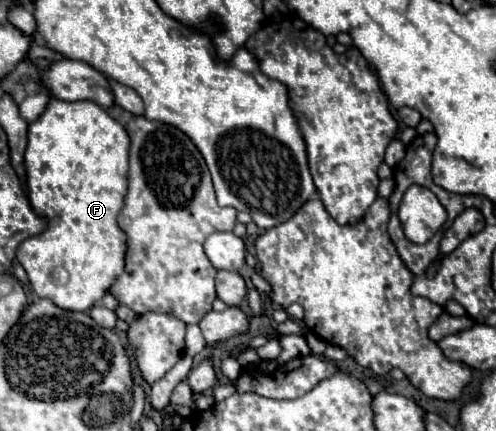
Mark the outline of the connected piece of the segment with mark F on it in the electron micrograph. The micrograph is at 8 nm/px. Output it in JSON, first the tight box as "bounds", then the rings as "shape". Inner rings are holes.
{"bounds":[17,99,127,311],"shape":[[[51,99],[37,121],[29,123],[25,149],[25,175],[29,201],[33,209],[49,219],[47,231],[25,239],[17,249],[17,261],[29,275],[31,287],[39,297],[55,301],[61,309],[89,311],[115,277],[123,273],[123,253],[127,251],[123,231],[117,225],[117,215],[127,195],[127,131],[99,105],[69,103]]]}

